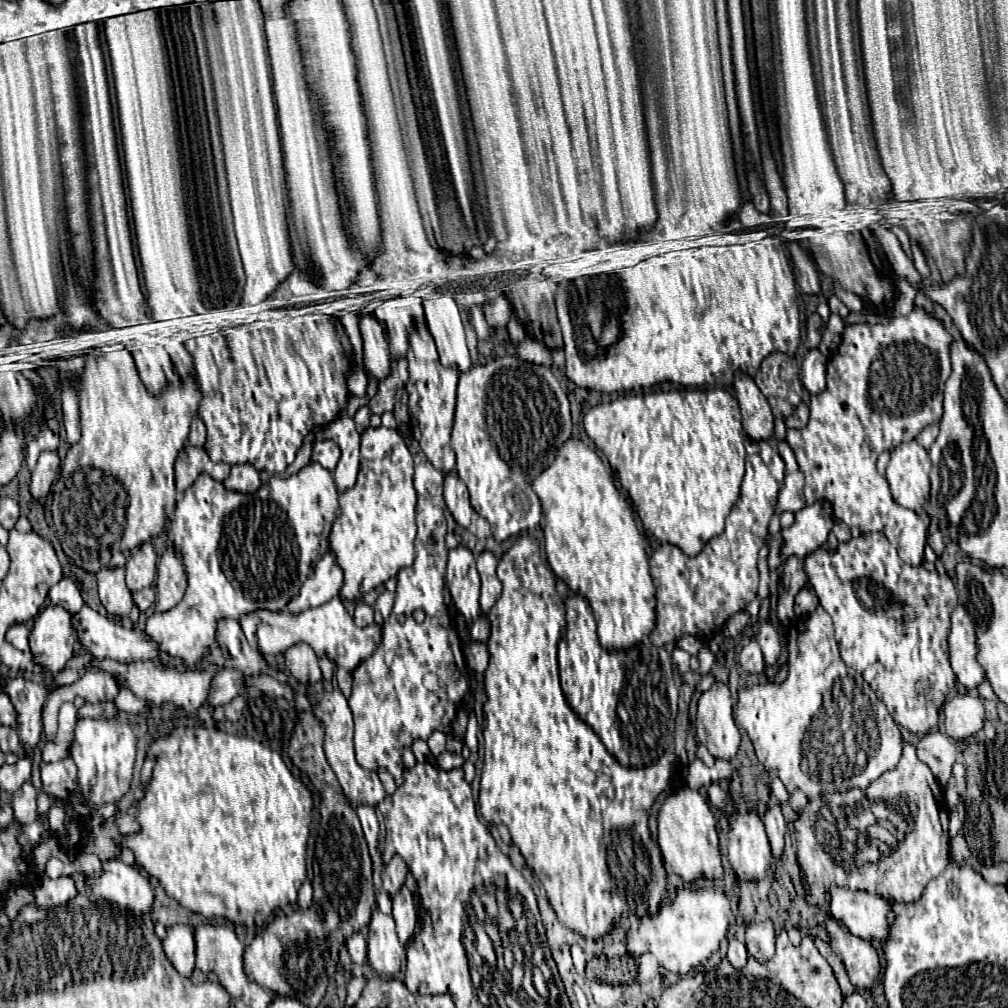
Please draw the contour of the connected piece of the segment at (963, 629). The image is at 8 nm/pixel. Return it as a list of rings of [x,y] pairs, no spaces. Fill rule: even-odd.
[[[958,604],[958,608],[952,612],[948,654],[958,682],[964,684],[968,690],[976,688],[984,680],[984,670],[976,660],[978,644],[976,644],[974,624],[962,604]]]

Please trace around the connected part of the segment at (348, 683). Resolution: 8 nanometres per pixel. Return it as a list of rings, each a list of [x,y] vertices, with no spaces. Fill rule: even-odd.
[[[338,668],[336,670],[336,680],[338,680],[338,688],[348,698],[350,692],[352,692],[352,674],[348,670],[344,670],[344,668]]]

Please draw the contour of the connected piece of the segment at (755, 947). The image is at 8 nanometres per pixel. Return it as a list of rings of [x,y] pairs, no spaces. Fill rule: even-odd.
[[[770,920],[756,924],[750,922],[746,928],[746,950],[750,956],[754,956],[758,962],[768,962],[774,956],[774,942],[776,932]]]

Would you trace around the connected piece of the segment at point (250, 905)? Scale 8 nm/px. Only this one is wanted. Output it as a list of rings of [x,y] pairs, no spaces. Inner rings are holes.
[[[174,728],[174,732],[170,736],[160,736],[156,738],[150,748],[148,754],[156,756],[156,768],[152,774],[152,782],[148,784],[148,792],[144,796],[144,800],[140,802],[140,812],[138,812],[138,822],[142,826],[142,830],[138,834],[132,836],[118,836],[118,844],[130,848],[136,854],[136,862],[154,878],[160,880],[160,884],[164,886],[164,890],[178,900],[184,908],[204,914],[208,918],[214,916],[222,916],[228,918],[234,924],[244,924],[244,926],[252,926],[252,928],[262,928],[266,918],[280,906],[286,904],[294,904],[296,902],[296,894],[300,884],[306,880],[306,844],[310,838],[310,822],[312,822],[312,808],[314,808],[314,800],[312,800],[312,792],[310,788],[302,782],[302,778],[294,776],[290,772],[290,768],[284,764],[282,754],[278,750],[272,750],[270,746],[264,746],[262,742],[248,738],[248,736],[234,736],[234,734],[226,734],[218,728]]]

